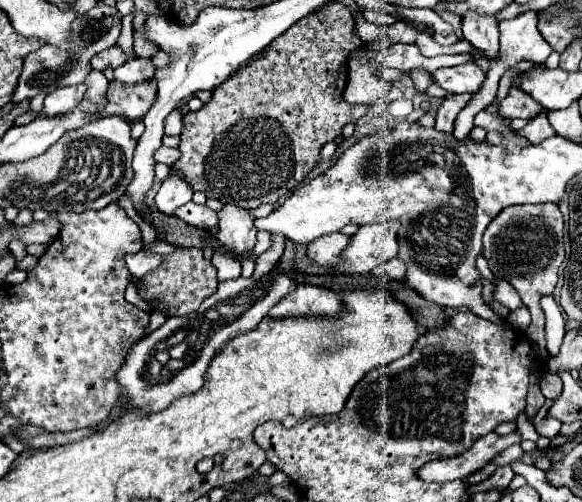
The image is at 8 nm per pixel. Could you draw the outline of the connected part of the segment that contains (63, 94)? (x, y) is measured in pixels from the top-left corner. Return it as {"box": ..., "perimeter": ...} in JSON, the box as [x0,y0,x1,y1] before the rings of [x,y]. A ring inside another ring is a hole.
{"box":[37,84,85,118],"perimeter":[[[77,84],[77,86],[65,86],[65,88],[59,88],[51,94],[45,96],[45,102],[43,102],[43,108],[41,112],[37,112],[39,118],[55,118],[55,116],[63,116],[63,114],[69,114],[69,110],[75,110],[75,106],[79,106],[79,102],[83,100],[83,94],[85,94],[85,86],[83,84]]]}

